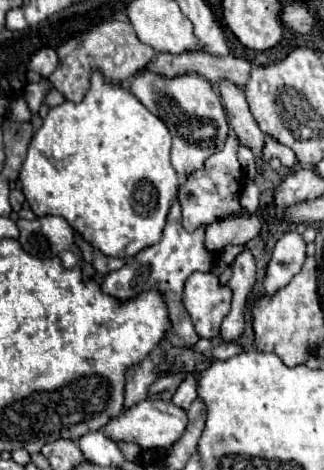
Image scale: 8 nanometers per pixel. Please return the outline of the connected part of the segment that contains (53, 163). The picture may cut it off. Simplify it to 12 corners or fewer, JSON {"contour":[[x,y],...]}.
{"contour":[[96,71],[20,169],[36,217],[102,255],[160,241],[168,127]]}

